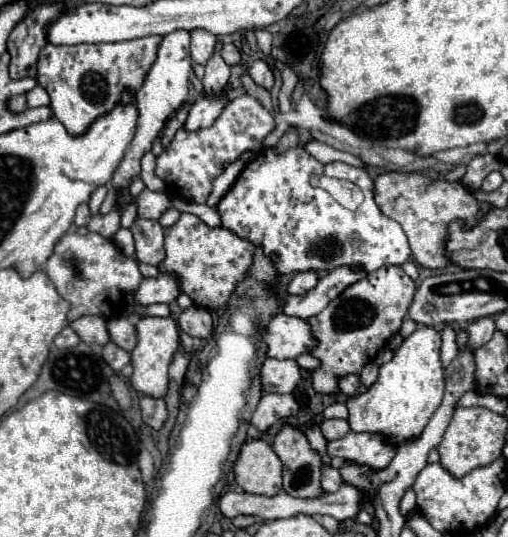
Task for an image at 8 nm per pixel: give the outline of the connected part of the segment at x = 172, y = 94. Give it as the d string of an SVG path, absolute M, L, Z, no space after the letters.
M173 31L169 35L163 37L163 43L159 45L159 53L157 53L157 61L153 63L153 67L149 69L143 87L137 91L137 107L139 107L139 125L137 125L137 133L131 141L129 153L123 157L123 161L119 163L111 185L113 187L129 187L129 181L141 173L139 161L143 157L145 151L151 149L153 139L159 135L159 131L163 129L165 121L187 101L187 91L189 91L189 73L191 73L191 57L187 55L189 49L189 41L191 35L187 31Z

